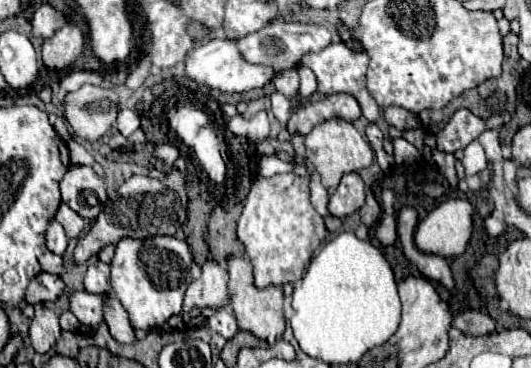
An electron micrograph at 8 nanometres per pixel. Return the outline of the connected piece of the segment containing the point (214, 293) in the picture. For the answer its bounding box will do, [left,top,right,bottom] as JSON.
[182,259,230,315]

